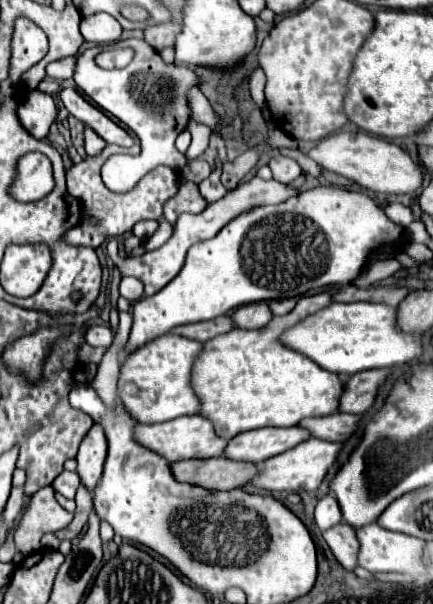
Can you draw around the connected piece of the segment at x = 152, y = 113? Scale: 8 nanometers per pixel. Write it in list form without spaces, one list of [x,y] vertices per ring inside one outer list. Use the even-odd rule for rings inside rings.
[[[128,39],[118,41],[114,47],[132,47],[134,59],[124,69],[100,69],[94,61],[98,53],[102,53],[100,47],[86,49],[80,57],[76,57],[76,73],[74,81],[82,93],[92,99],[100,109],[114,115],[120,123],[124,123],[130,131],[134,131],[142,143],[142,153],[138,157],[130,157],[127,154],[115,154],[110,157],[102,167],[102,181],[104,185],[114,193],[126,193],[130,191],[140,177],[144,177],[148,171],[152,171],[156,165],[166,165],[172,169],[182,171],[186,165],[186,157],[176,149],[174,141],[178,133],[186,129],[188,123],[188,103],[186,103],[186,91],[196,85],[196,75],[186,65],[166,65],[162,57],[144,41],[144,39]]]

